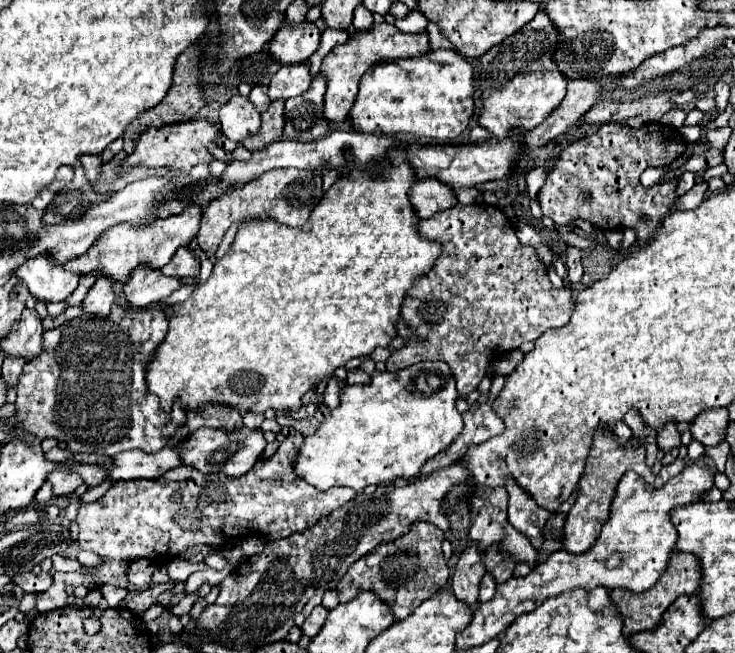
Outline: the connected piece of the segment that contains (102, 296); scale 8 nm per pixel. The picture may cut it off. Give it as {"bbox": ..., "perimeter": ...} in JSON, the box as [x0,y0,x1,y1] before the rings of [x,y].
{"bbox":[83,278,115,316],"perimeter":[[[97,278],[97,282],[93,284],[93,288],[89,290],[89,294],[83,300],[83,312],[85,314],[97,314],[103,316],[109,314],[111,304],[115,300],[115,290],[113,290],[115,282],[111,278]]]}

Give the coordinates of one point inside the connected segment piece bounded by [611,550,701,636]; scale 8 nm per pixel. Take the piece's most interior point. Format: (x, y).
(641, 612)

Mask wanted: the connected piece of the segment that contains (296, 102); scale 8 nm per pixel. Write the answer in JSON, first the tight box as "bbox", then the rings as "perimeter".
{"bbox":[285,72,329,142],"perimeter":[[[319,72],[305,94],[285,102],[285,134],[297,134],[299,140],[309,142],[329,132],[329,120],[323,116],[325,90],[325,76]]]}

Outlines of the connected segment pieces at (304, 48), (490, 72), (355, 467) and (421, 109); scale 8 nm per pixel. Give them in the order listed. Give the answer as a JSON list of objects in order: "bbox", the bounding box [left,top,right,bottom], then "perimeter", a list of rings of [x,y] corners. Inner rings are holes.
[{"bbox":[269,20,321,64],"perimeter":[[[305,20],[297,26],[289,26],[289,22],[283,22],[271,40],[269,52],[281,64],[305,62],[317,50],[319,40],[321,32],[313,22]]]},{"bbox":[475,12,567,140],"perimeter":[[[539,12],[531,22],[517,30],[517,34],[499,42],[489,54],[483,54],[483,58],[477,60],[475,86],[479,88],[479,98],[483,102],[479,124],[495,138],[503,140],[511,126],[517,126],[523,132],[533,130],[565,98],[567,78],[553,62],[553,50],[559,40],[561,36],[557,34],[557,28],[551,26],[549,16]]]},{"bbox":[295,362,463,490],"perimeter":[[[417,362],[397,372],[375,372],[371,382],[365,386],[343,386],[341,404],[315,430],[315,434],[305,438],[305,444],[299,450],[295,472],[299,478],[317,486],[319,490],[329,490],[333,486],[361,490],[369,484],[389,482],[395,476],[415,478],[429,458],[445,450],[461,434],[463,420],[455,408],[455,402],[455,378],[445,362]]]},{"bbox":[349,50,475,142],"perimeter":[[[431,50],[423,58],[394,61],[375,64],[363,74],[357,100],[349,112],[351,128],[373,134],[437,138],[439,142],[457,138],[469,126],[475,110],[473,66],[455,50]]]}]

